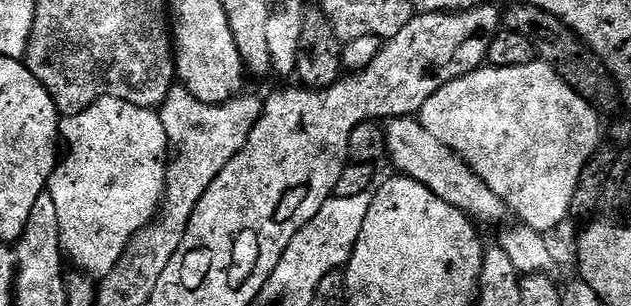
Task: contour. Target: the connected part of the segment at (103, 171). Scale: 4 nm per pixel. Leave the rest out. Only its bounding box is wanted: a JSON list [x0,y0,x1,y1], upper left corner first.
[48,97,170,279]

